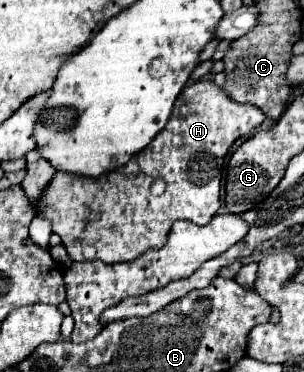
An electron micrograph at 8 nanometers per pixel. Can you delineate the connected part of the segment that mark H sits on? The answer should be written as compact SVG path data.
M198 80L180 92L166 128L126 166L108 172L100 178L82 178L56 172L48 162L42 162L42 158L38 158L36 150L32 150L26 156L28 172L22 182L22 188L26 198L34 202L42 196L44 186L52 180L44 190L44 216L52 222L52 232L62 238L62 244L66 246L70 260L102 260L106 264L134 260L148 250L162 248L176 220L190 220L198 226L204 226L212 220L212 216L220 208L220 172L224 166L224 156L238 138L258 128L264 122L264 118L266 116L256 106L230 102L230 98L222 94L222 88L214 86L212 82Z

